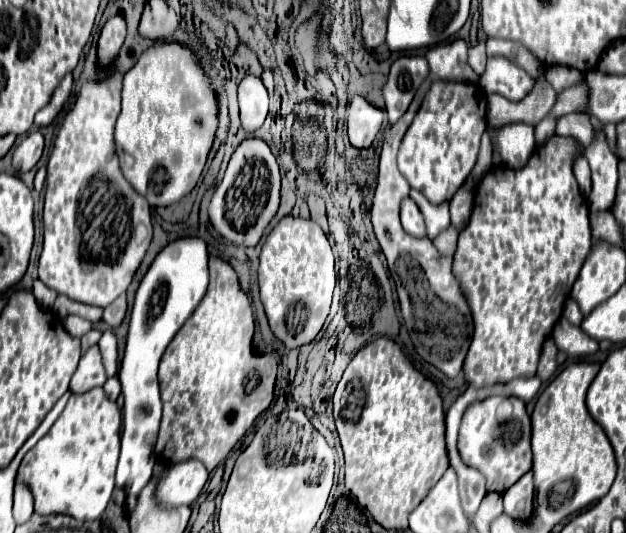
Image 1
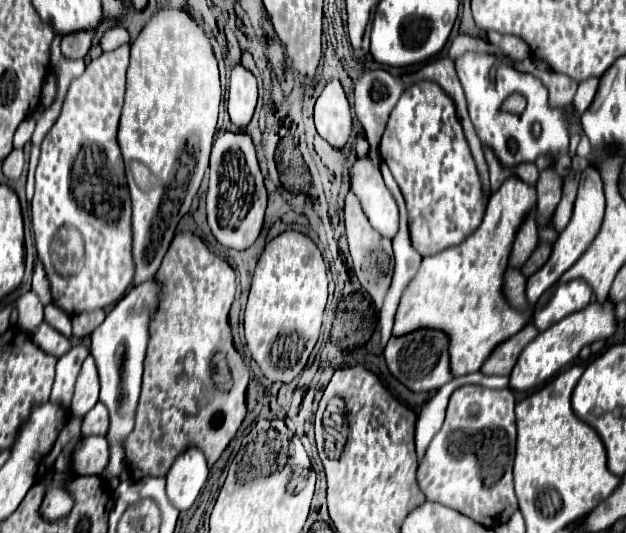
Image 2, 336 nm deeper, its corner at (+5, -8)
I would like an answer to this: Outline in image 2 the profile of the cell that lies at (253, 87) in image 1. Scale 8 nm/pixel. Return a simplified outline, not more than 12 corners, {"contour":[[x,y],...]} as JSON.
{"contour":[[234,66],[226,110],[236,128],[254,116],[258,88],[254,74]]}

